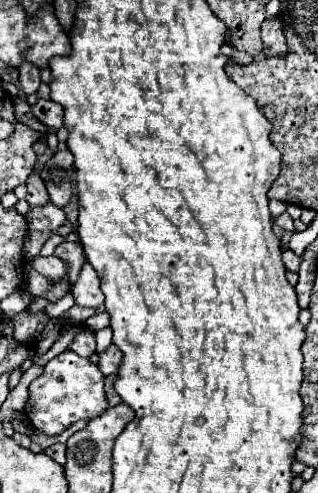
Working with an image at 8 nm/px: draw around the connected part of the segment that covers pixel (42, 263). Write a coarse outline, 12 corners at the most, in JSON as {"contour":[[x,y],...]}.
{"contour":[[37,256],[31,266],[51,282],[67,276],[67,264],[57,256]]}

